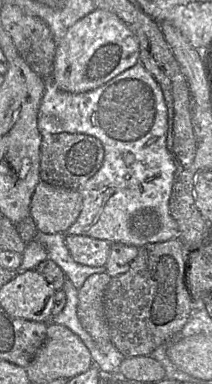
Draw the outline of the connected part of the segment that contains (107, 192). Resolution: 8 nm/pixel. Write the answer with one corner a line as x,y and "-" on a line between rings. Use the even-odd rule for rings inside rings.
140,62
100,87
84,93
63,91
50,78
45,80
45,85
38,112
37,124
40,134
87,134
100,140
104,148
104,159
100,169
76,189
82,196
82,209
77,220
64,233
45,234
38,231
34,239
44,246
48,258
54,261
65,277
79,289
90,275
106,273
106,269
104,266
89,267
75,262
65,244
67,235
84,235
111,244
122,243
136,247
178,237
178,224
169,209
176,167
166,145
167,107
160,85

